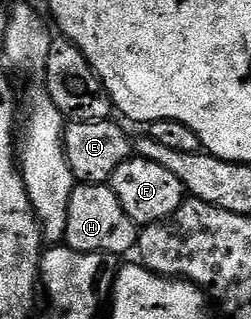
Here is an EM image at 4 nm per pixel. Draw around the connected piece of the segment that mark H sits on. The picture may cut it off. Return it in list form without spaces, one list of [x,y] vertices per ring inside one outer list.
[[[75,184],[72,199],[68,203],[68,223],[64,238],[67,249],[75,249],[81,253],[123,255],[122,253],[129,249],[131,252],[137,246],[139,232],[139,226],[132,219],[128,219],[128,215],[124,215],[124,207],[120,207],[120,199],[116,199],[109,184]]]

